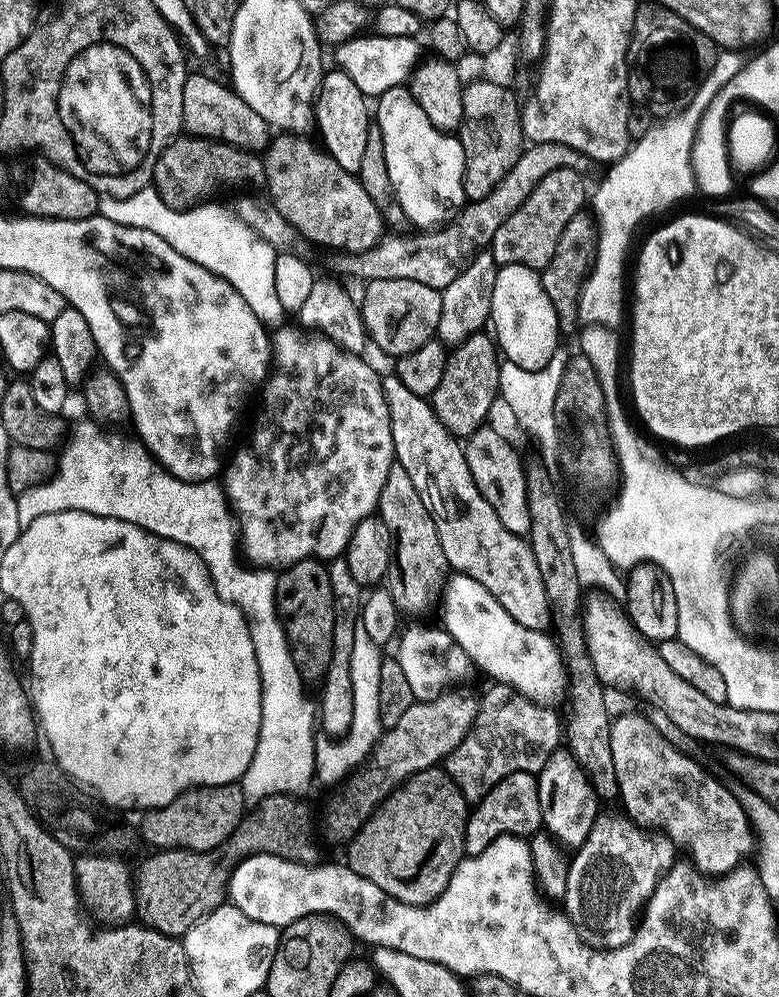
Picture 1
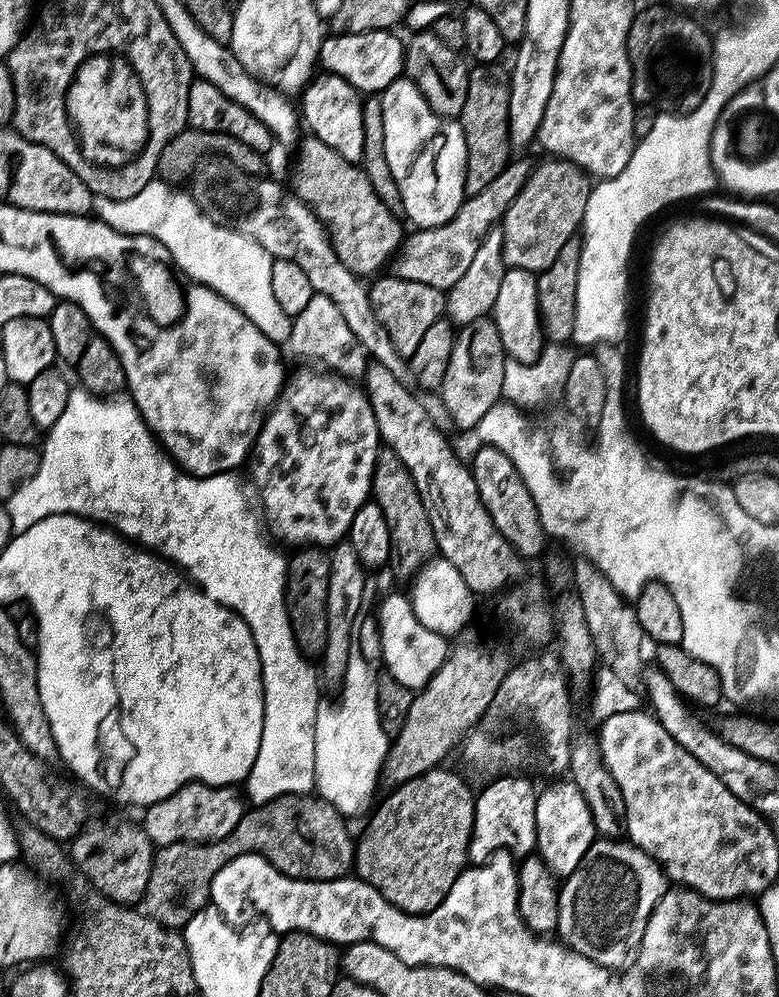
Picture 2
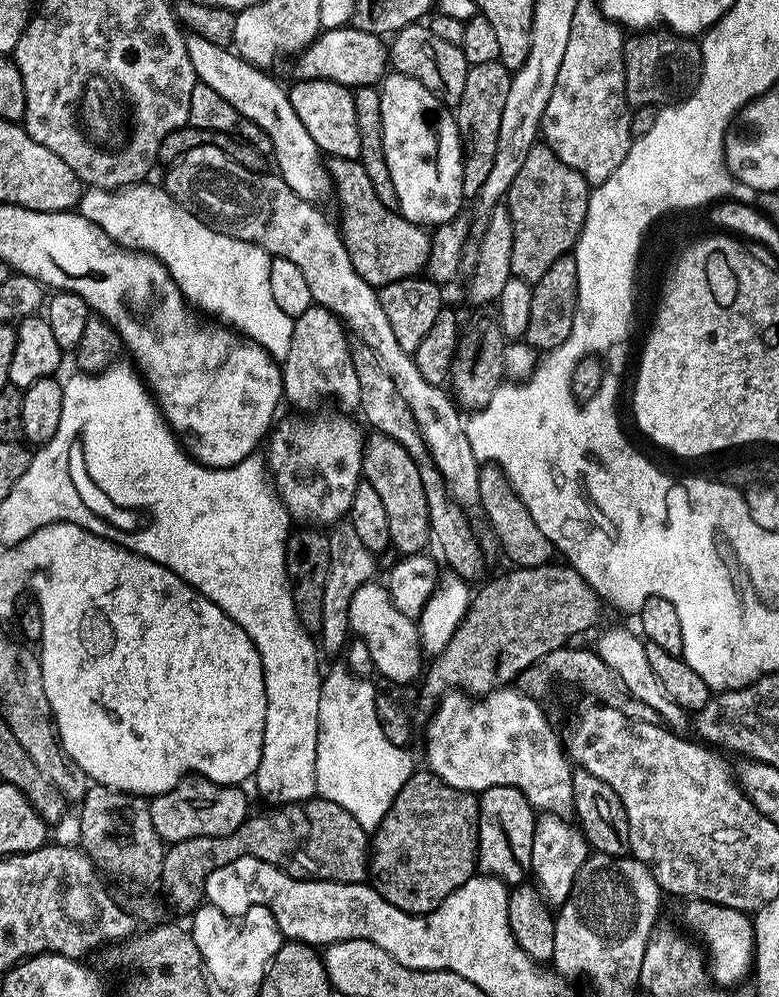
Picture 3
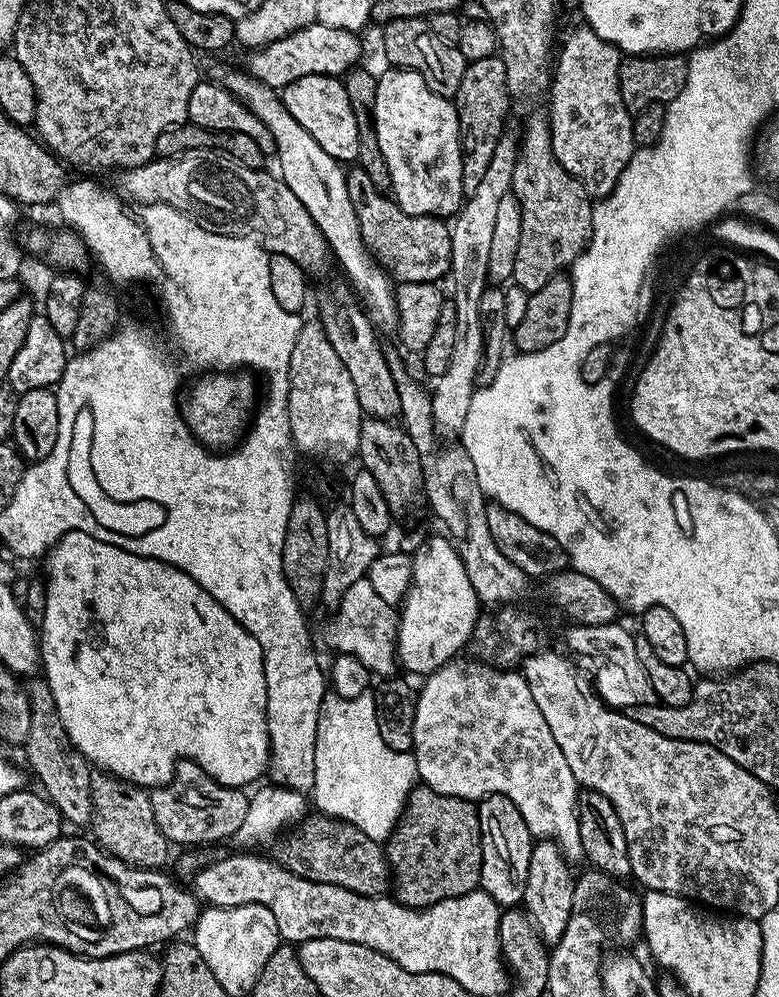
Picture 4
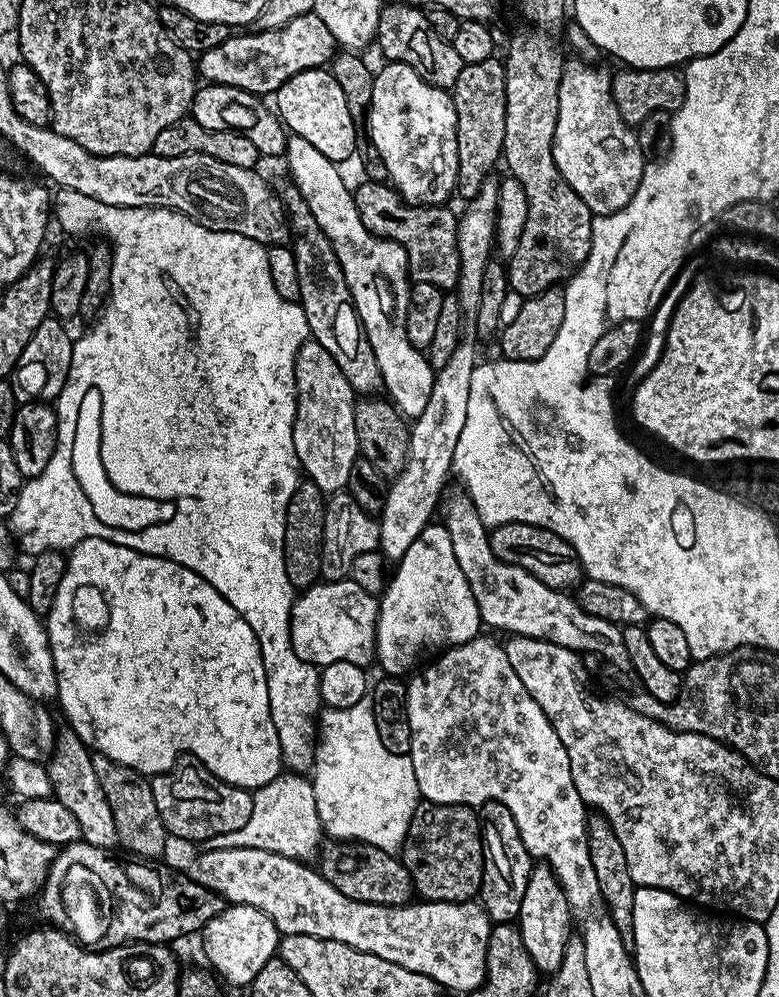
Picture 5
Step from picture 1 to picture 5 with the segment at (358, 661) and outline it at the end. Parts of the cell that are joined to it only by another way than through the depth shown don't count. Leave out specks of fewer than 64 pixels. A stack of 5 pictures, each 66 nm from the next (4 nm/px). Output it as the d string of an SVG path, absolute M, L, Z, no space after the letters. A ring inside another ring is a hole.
M365 698L348 709L325 707L318 717L318 743L316 759L310 769L314 786L314 802L318 806L320 827L332 835L336 842L355 842L378 846L378 850L399 853L408 837L408 827L416 808L422 803L418 790L418 778L414 778L411 755L390 754L378 738L378 726L374 726L374 710L371 699Z

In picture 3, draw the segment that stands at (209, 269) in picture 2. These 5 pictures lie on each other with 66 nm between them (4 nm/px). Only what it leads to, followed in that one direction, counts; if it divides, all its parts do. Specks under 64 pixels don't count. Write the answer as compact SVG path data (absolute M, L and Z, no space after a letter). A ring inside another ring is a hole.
M152 182L114 192L85 187L80 193L78 211L120 247L161 260L189 305L209 312L239 335L261 344L276 361L284 361L294 334L293 317L282 314L270 294L272 261L263 248L213 228L197 213L187 212L163 187L155 188Z

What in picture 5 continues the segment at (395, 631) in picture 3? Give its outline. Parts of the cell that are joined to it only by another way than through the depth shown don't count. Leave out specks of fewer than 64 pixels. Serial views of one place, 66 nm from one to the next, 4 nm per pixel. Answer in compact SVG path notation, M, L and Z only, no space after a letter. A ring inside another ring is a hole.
M349 578L317 582L303 589L292 602L294 654L307 664L371 661L376 647L376 619L380 602Z

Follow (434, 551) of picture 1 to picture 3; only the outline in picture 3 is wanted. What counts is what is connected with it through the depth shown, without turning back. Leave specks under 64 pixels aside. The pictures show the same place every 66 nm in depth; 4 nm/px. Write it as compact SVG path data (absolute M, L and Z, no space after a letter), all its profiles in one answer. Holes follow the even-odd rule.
M373 431L364 442L363 479L382 498L382 507L386 510L386 519L390 522L389 545L400 554L419 553L424 543L430 540L428 523L428 495L424 489L420 464L402 446L382 432Z

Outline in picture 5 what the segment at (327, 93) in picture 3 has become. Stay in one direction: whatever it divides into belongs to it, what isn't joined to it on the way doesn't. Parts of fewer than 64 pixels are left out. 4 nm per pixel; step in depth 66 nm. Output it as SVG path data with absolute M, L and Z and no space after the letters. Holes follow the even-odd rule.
M327 67L294 74L294 78L290 78L274 93L274 100L274 111L291 135L306 138L314 150L337 162L357 155L356 127L354 118L350 118L350 106L346 106L346 98Z

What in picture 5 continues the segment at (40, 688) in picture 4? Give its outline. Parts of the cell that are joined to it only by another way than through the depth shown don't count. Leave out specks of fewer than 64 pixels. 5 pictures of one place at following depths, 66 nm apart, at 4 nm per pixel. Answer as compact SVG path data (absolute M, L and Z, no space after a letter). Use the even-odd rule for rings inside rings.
M64 730L59 733L52 754L53 756L46 760L52 783L52 796L58 802L62 802L62 806L66 806L66 810L70 810L74 818L78 818L83 843L109 850L115 849L114 846L117 847L118 841L114 814L110 814L110 802L106 802L106 794L102 794L98 774L94 774L92 752L88 745L82 743L75 732Z

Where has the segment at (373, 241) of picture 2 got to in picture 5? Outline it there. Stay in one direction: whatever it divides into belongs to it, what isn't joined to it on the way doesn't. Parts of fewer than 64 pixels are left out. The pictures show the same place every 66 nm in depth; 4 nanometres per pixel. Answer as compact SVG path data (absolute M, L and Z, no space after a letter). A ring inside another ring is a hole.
M365 179L363 183L354 188L358 214L375 236L398 242L408 251L409 277L416 282L430 282L441 290L455 289L460 273L457 213L438 204L409 204L395 188L384 182Z

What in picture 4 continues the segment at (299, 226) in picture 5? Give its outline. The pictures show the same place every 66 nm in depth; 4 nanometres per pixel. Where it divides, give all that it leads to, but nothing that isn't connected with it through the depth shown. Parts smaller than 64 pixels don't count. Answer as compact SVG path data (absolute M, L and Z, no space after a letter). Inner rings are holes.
M336 288L329 296L322 297L318 322L326 330L330 346L334 346L338 358L342 358L350 379L354 381L354 394L358 394L361 413L365 417L377 416L379 420L395 421L400 414L400 395L394 382L392 364L384 357L384 352L376 341L376 332L372 329L373 321L369 313L358 302L356 305L352 298L353 293L348 292Z

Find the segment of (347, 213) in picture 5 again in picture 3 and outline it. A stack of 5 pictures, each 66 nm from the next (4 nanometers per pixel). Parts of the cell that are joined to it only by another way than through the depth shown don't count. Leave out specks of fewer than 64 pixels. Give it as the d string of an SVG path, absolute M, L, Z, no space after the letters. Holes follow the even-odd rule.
M189 35L186 39L186 50L190 54L190 66L194 66L197 81L210 86L210 90L215 90L222 98L226 98L226 102L230 102L230 106L234 106L234 110L238 110L240 119L254 122L263 130L266 138L270 138L272 147L270 156L271 159L276 159L275 171L286 182L286 186L290 186L290 190L294 190L294 194L298 194L298 198L309 200L311 204L317 206L323 205L323 200L327 196L329 199L334 192L332 177L328 174L320 147L314 142L314 138L310 138L310 130L306 130L306 126L302 126L302 118L298 118L298 114L294 114L294 106L290 106L288 88L285 85L280 85L274 77L267 76L264 73L267 71L263 67L246 62L229 49L214 46L214 42L206 42L206 38L201 36Z

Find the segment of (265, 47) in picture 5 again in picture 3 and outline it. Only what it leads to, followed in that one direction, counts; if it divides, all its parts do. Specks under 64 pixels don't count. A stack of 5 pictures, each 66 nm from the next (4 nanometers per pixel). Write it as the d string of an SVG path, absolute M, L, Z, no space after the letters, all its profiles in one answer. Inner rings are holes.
M345 26L321 31L312 43L303 45L295 60L292 72L296 80L332 80L355 90L367 84L379 85L383 81L390 64L390 52L381 37Z

